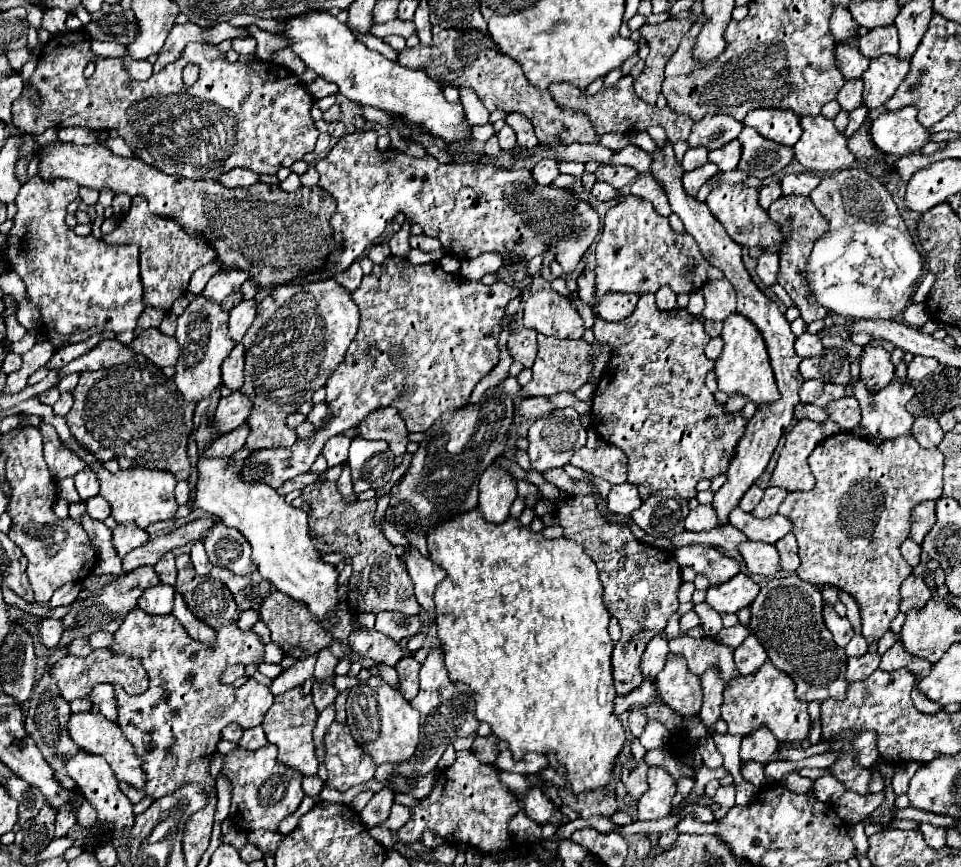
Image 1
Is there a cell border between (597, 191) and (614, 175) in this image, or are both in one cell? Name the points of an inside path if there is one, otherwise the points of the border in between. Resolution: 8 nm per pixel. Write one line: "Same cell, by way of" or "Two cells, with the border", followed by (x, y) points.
Two cells, with the border (598, 181), (608, 183), (610, 184), (610, 186), (613, 186), (616, 190), (620, 191)

